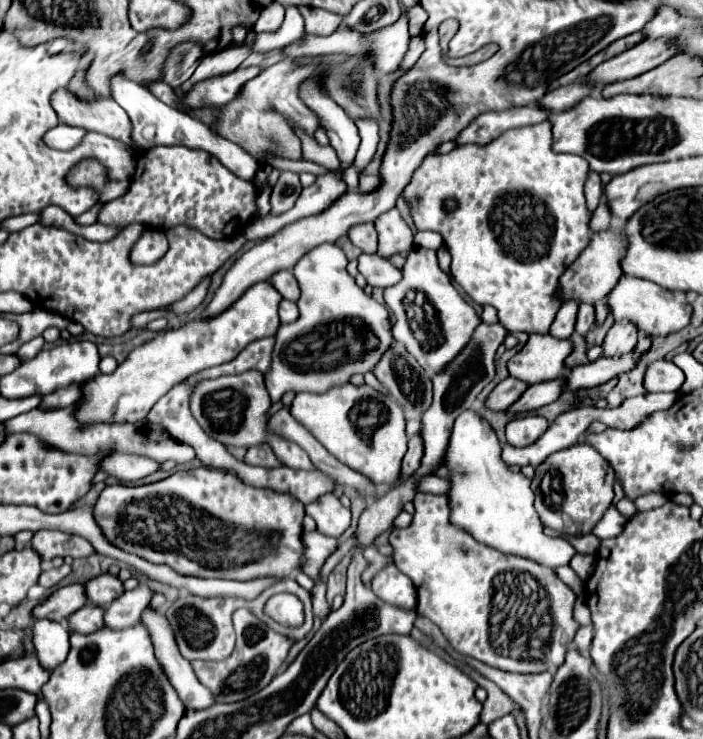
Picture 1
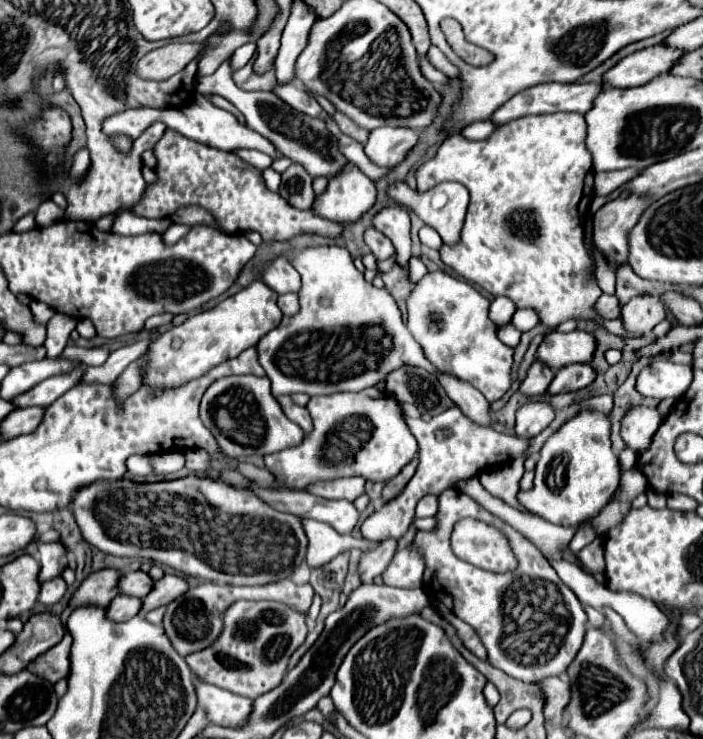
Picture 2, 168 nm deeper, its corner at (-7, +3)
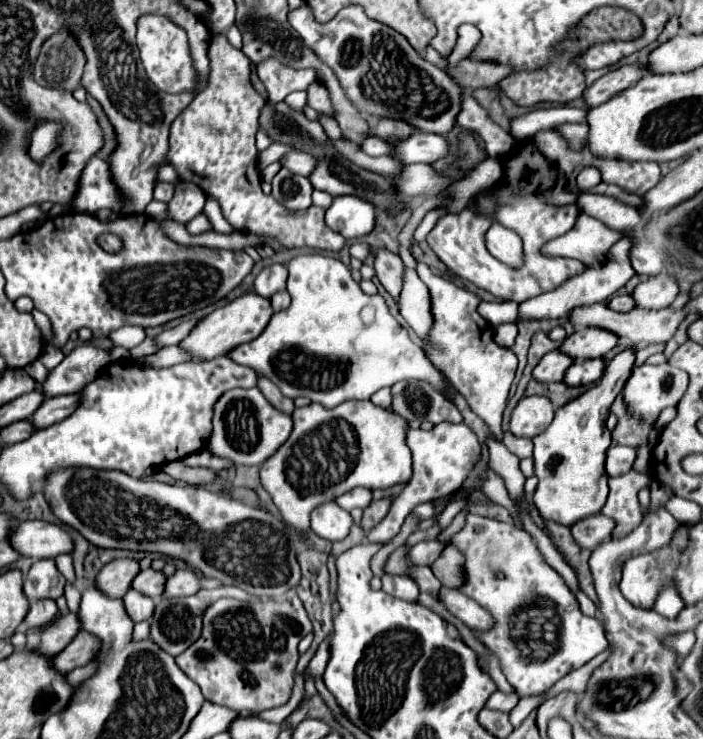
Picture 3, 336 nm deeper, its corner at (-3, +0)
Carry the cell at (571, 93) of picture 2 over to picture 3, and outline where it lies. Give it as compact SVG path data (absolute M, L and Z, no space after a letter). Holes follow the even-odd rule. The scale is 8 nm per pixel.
M625 65L625 67L619 67L615 71L609 71L601 79L597 79L591 87L585 89L585 93L583 93L585 105L589 109L599 107L607 99L615 97L619 91L627 89L629 85L633 85L637 79L641 79L643 73L645 73L643 65Z

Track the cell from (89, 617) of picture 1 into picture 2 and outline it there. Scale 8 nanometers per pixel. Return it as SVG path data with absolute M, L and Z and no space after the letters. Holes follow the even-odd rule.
M119 594L119 598L115 598L115 602L111 602L111 604L109 604L109 608L107 608L107 616L109 616L111 620L115 620L115 622L131 620L133 616L137 616L137 614L139 614L141 604L143 604L143 600L141 600L141 598Z

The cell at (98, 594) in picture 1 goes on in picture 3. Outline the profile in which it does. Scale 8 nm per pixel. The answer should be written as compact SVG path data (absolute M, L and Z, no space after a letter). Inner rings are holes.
M145 569L139 571L135 581L131 583L131 589L151 597L151 599L159 599L165 587L165 575L161 571L153 571L153 569Z

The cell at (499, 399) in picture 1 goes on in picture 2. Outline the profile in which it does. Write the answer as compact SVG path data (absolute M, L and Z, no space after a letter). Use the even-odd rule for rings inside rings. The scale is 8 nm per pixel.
M537 360L537 362L531 364L531 368L527 372L527 378L523 380L523 384L521 384L519 390L523 394L529 394L529 396L543 394L549 388L549 384L551 384L553 378L555 378L555 372L547 364L543 364L541 360Z

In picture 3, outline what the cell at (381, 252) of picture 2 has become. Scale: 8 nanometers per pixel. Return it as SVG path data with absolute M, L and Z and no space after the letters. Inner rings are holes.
M377 249L375 251L375 271L383 287L399 299L401 279L403 279L403 261L399 255L391 253L389 249Z

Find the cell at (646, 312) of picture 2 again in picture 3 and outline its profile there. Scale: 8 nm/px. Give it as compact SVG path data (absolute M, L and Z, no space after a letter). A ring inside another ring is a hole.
M659 275L651 277L649 281L643 281L635 287L633 299L637 309L647 309L647 311L659 311L669 307L679 293L679 287L673 277L669 275Z

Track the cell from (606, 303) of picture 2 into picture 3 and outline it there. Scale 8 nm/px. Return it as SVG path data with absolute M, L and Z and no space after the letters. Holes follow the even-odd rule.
M615 295L615 297L611 297L609 299L609 303L607 303L607 307L609 309L613 309L613 311L621 311L621 313L625 313L625 311L631 311L633 309L633 299L631 299L631 295L625 295L625 297L621 297L621 295Z

